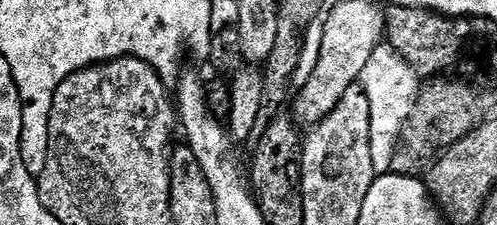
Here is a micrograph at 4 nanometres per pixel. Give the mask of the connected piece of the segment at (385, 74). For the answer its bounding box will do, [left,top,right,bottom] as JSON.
[361,44,421,175]

